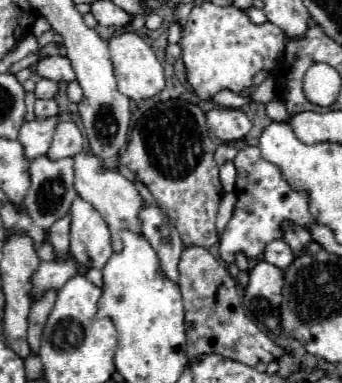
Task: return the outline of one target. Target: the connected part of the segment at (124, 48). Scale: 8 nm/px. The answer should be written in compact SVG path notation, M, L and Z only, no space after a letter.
M123 32L119 36L113 36L109 40L109 50L111 50L111 62L115 68L115 76L117 76L117 84L119 84L121 94L131 98L133 102L139 102L139 100L145 100L145 98L159 94L165 88L163 66L157 60L151 46L139 34Z

